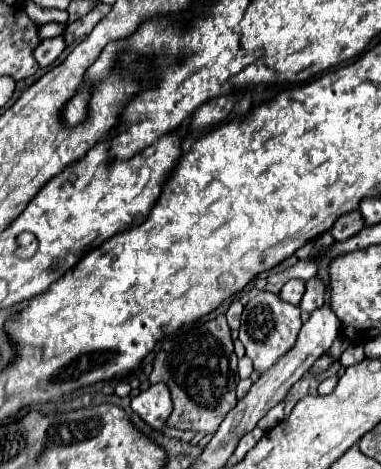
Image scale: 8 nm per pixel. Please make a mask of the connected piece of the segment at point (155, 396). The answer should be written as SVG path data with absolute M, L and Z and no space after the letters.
M162 382L152 384L148 390L140 392L136 398L132 398L130 406L152 430L160 432L166 426L168 416L172 414L170 390Z

